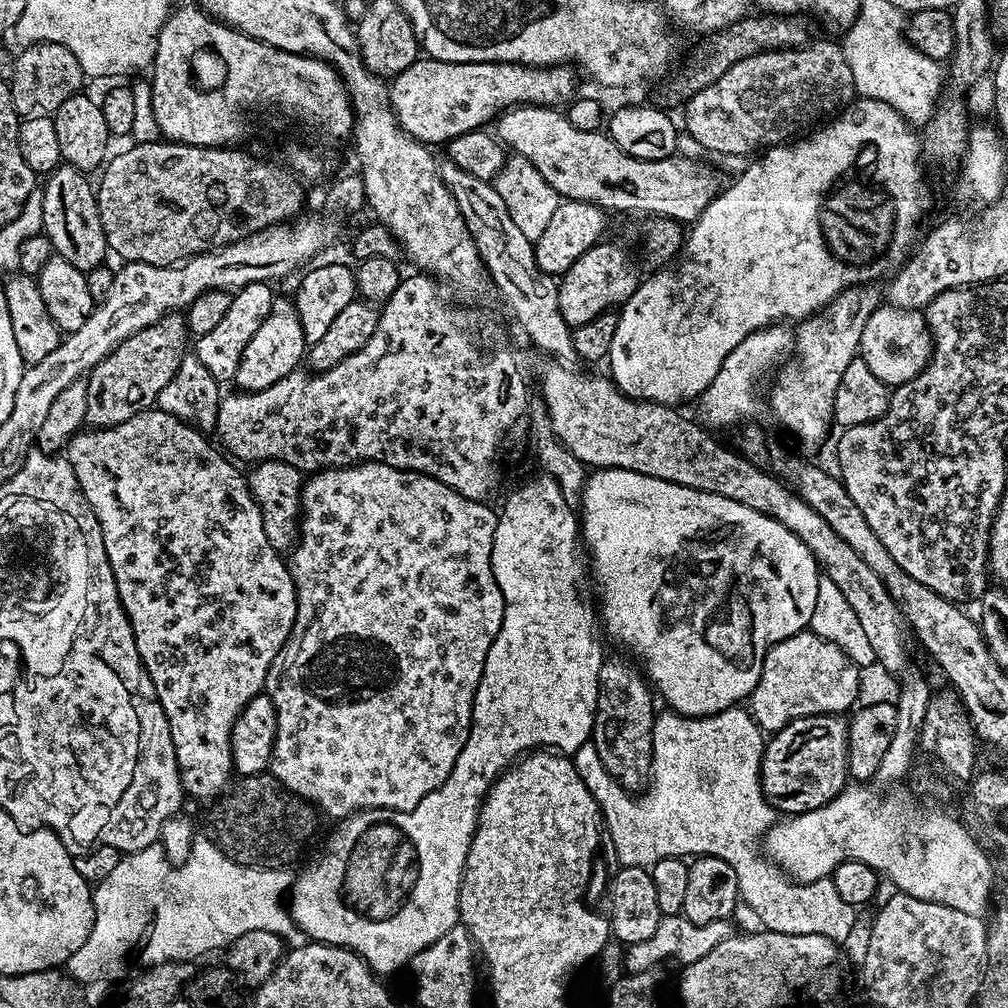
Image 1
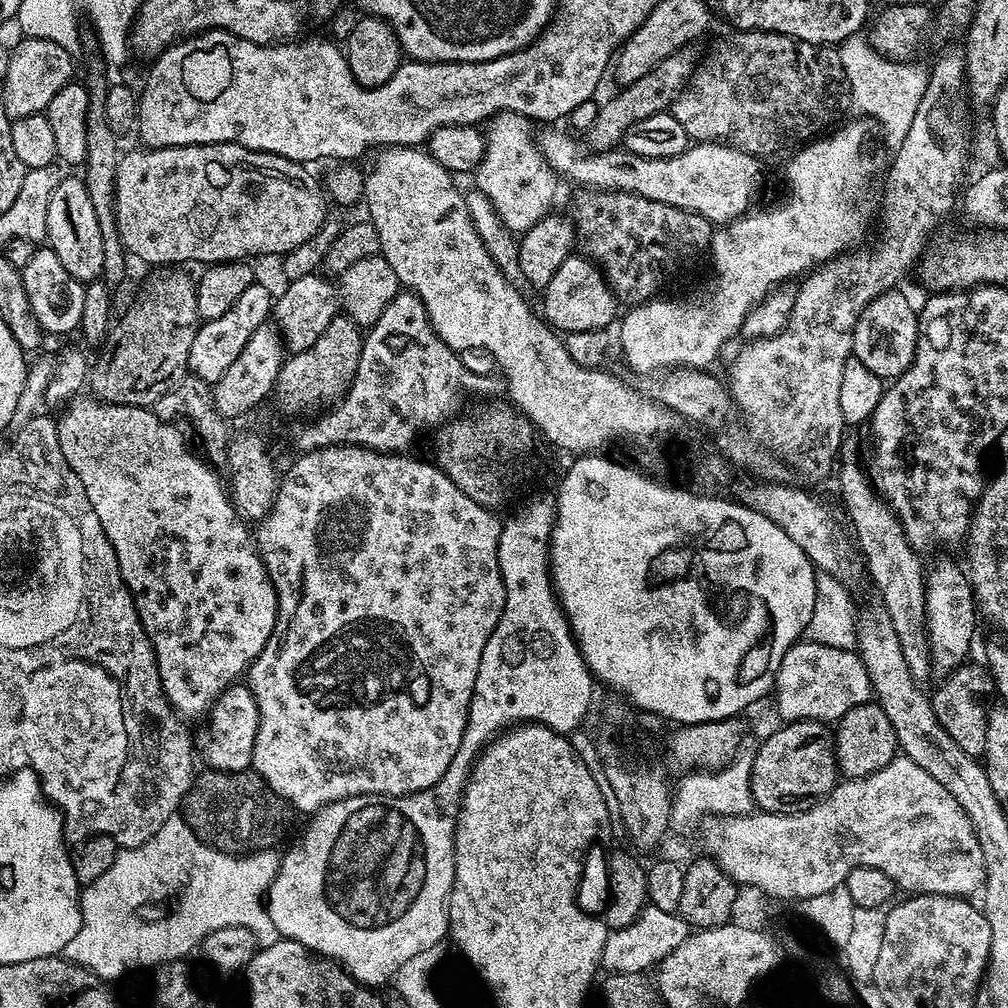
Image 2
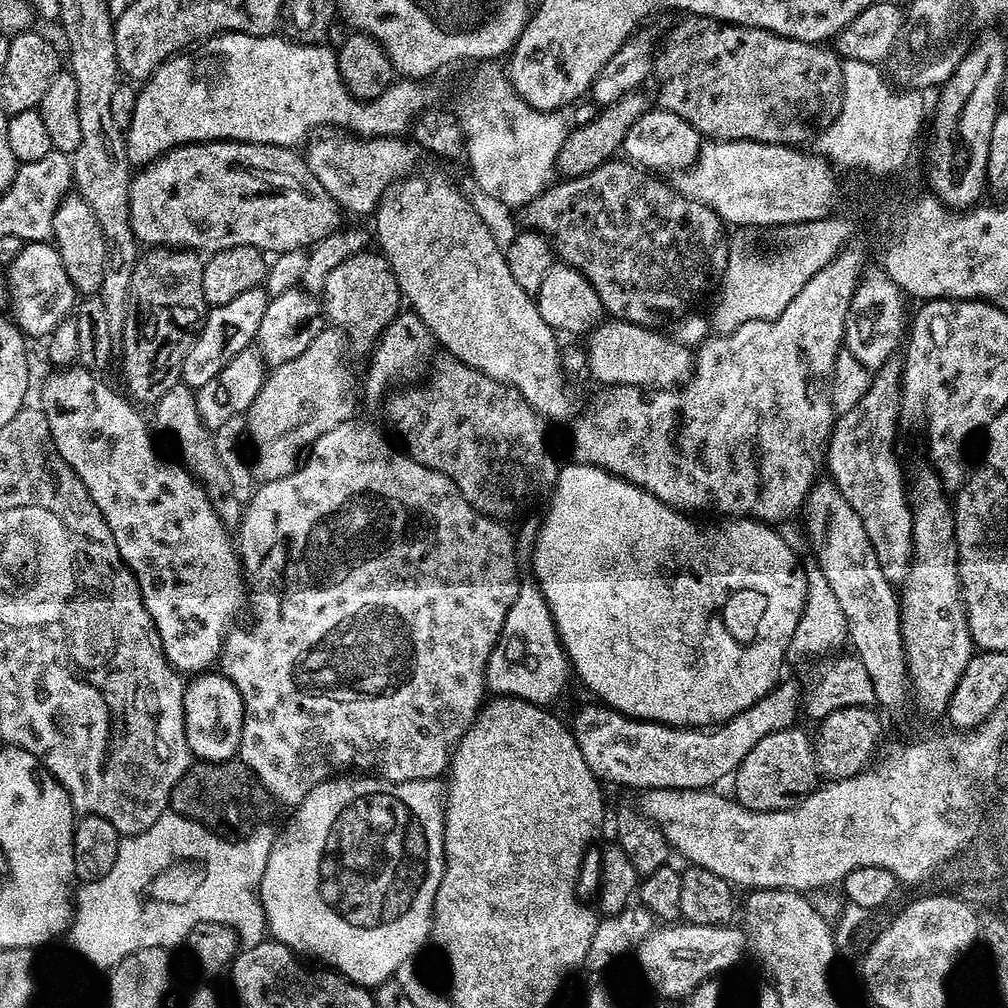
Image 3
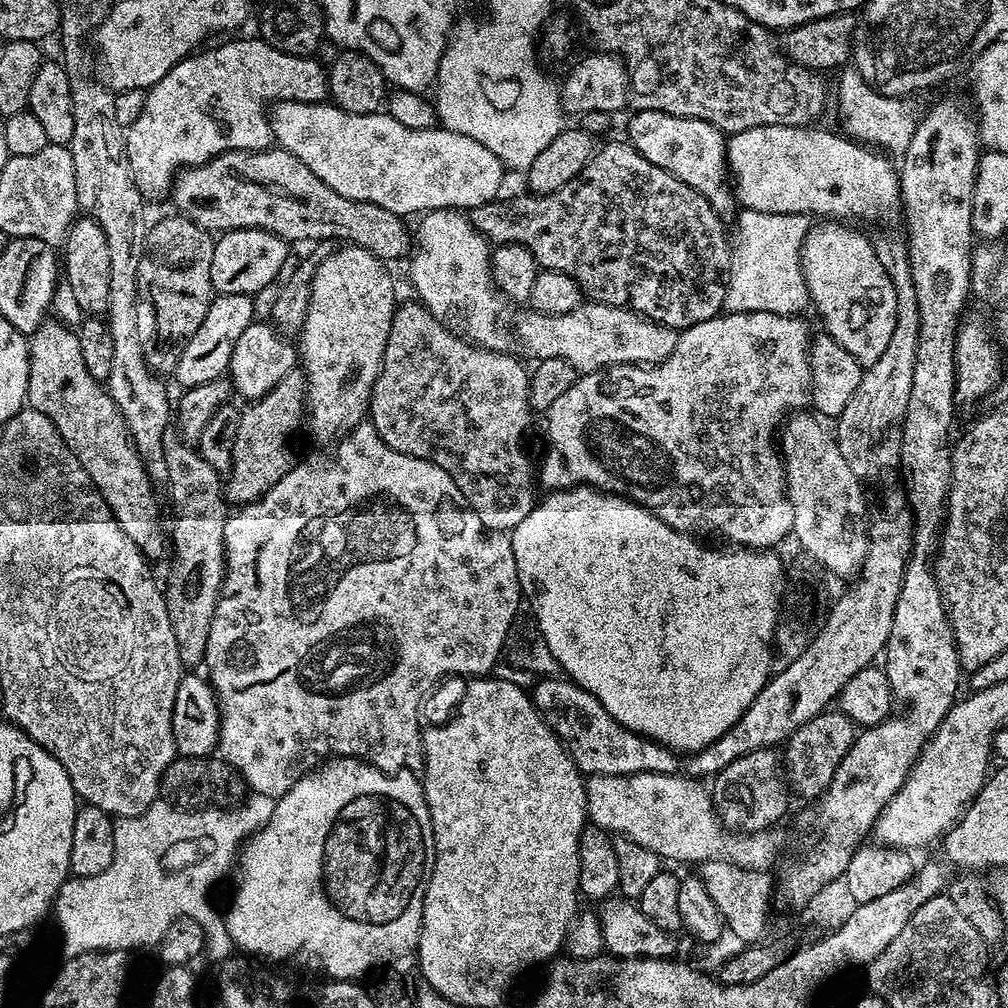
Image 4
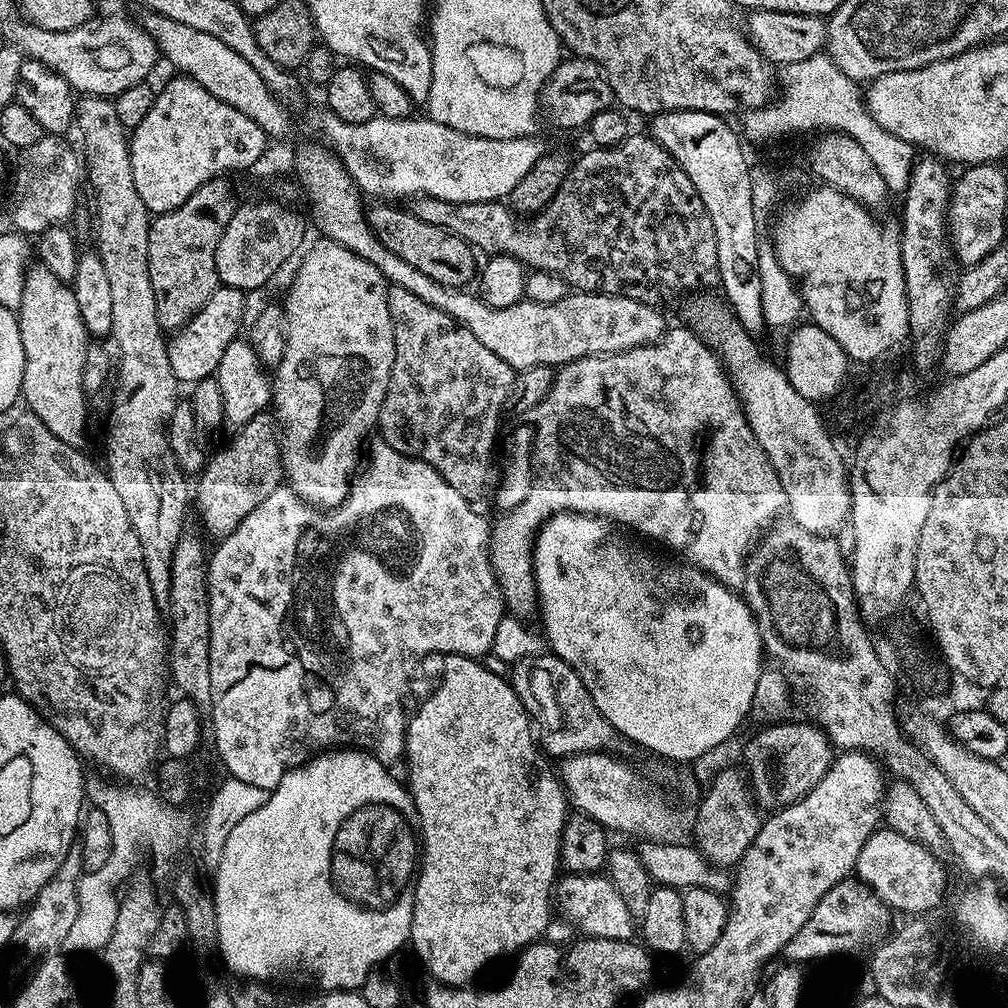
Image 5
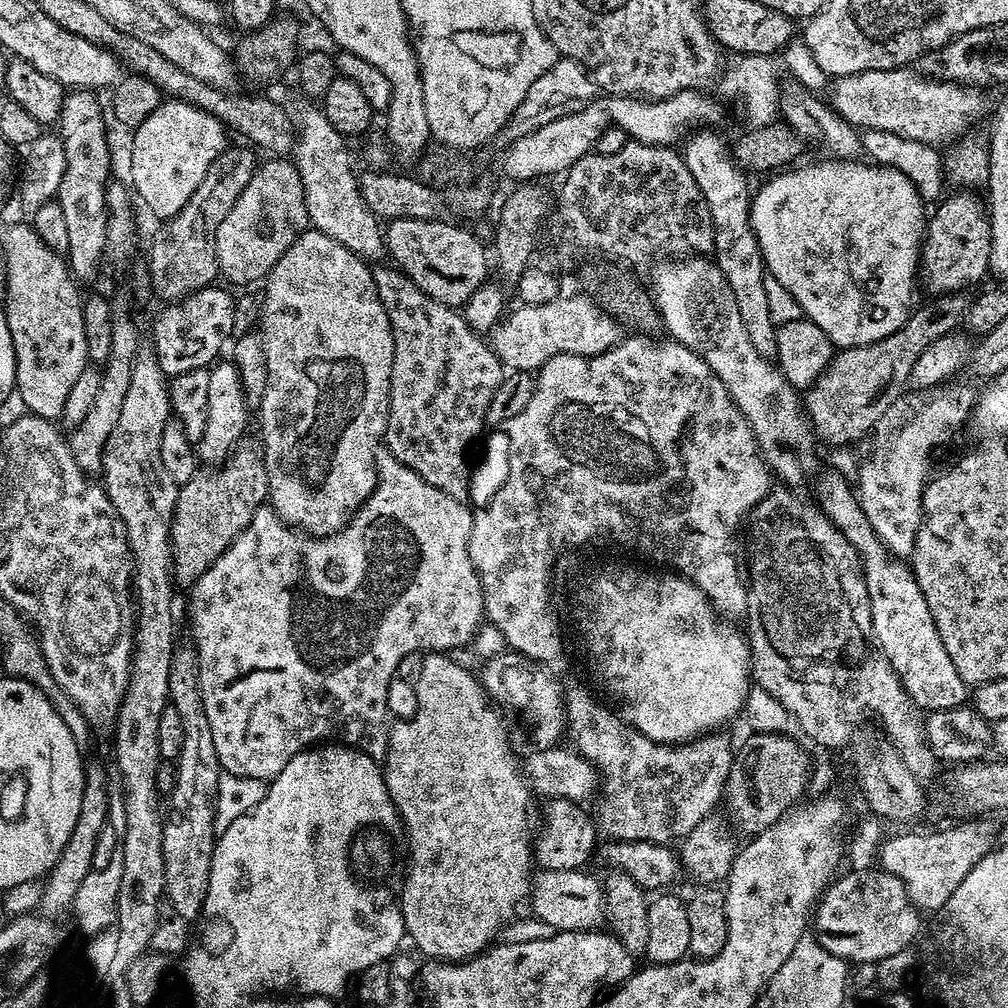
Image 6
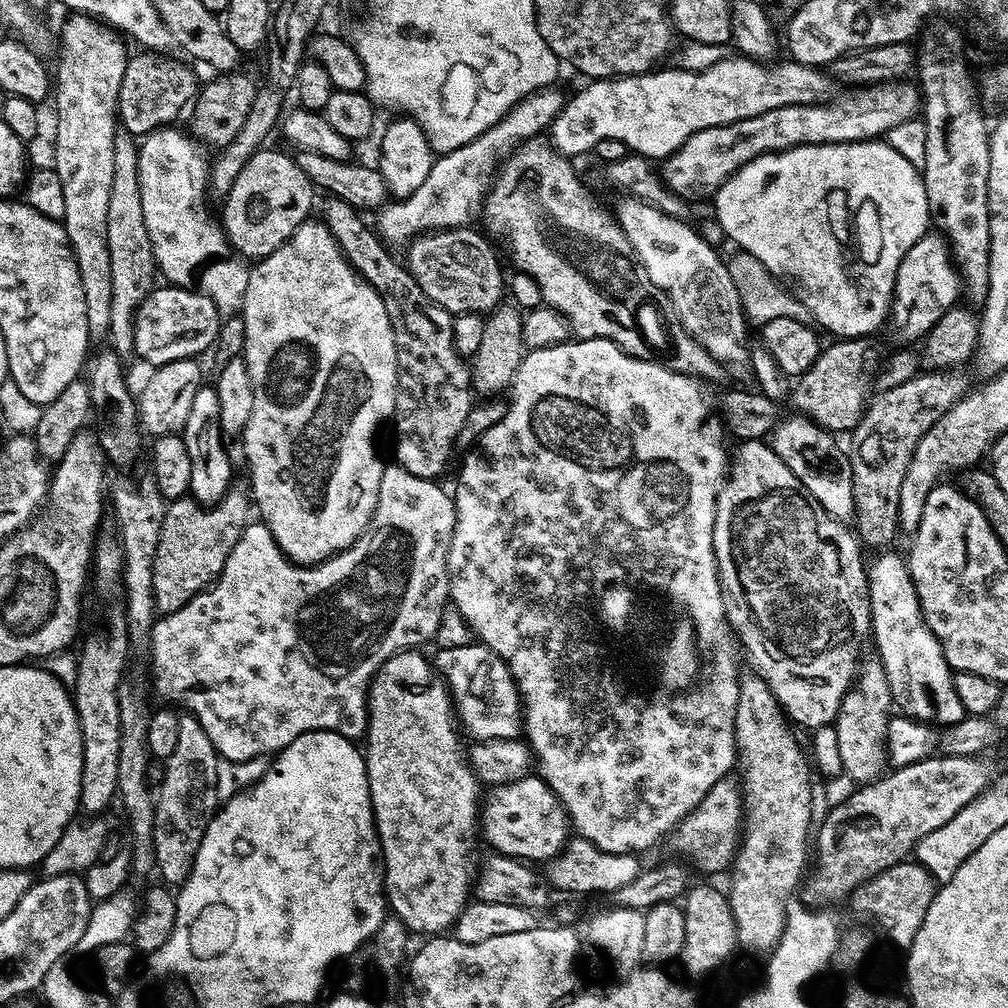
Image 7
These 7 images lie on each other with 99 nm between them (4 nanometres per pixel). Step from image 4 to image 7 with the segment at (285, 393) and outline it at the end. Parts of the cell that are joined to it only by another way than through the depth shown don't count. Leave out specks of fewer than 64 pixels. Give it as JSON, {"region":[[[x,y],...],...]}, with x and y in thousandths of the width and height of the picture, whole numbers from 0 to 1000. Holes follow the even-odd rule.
{"region":[[[237,482],[227,484],[225,490],[214,500],[203,502],[190,495],[189,491],[185,491],[178,492],[176,496],[170,497],[164,503],[161,526],[157,530],[157,546],[151,555],[151,564],[153,565],[151,584],[156,608],[172,607],[185,601],[185,597],[191,595],[197,587],[214,578],[218,566],[224,562],[224,554],[228,550],[228,546],[232,546],[236,534],[248,519],[246,504],[248,508],[247,489],[243,485],[241,488]]]}

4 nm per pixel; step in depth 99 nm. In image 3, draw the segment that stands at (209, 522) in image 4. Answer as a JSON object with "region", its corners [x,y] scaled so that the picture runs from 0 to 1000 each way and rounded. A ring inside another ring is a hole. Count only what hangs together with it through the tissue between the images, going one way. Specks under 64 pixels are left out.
{"region":[[[178,379],[155,397],[153,406],[155,406],[154,428],[156,430],[158,430],[157,428],[168,429],[171,432],[171,437],[175,439],[180,454],[183,455],[180,456],[182,463],[186,464],[190,470],[190,475],[202,484],[202,489],[208,494],[218,517],[224,522],[237,521],[240,502],[236,498],[236,494],[232,494],[228,473],[224,471],[224,465],[220,462],[220,454],[216,454],[211,426],[204,424],[196,411],[193,388],[186,381]]]}

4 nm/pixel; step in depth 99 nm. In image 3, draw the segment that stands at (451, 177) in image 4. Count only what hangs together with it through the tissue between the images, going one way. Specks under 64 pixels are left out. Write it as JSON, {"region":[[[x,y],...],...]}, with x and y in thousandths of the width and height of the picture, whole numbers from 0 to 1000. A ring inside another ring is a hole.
{"region":[[[325,133],[307,151],[304,151],[306,168],[323,185],[323,188],[337,201],[342,211],[354,210],[361,214],[372,211],[373,203],[381,195],[384,187],[410,174],[414,170],[412,142],[392,135],[350,137],[345,133]]]}

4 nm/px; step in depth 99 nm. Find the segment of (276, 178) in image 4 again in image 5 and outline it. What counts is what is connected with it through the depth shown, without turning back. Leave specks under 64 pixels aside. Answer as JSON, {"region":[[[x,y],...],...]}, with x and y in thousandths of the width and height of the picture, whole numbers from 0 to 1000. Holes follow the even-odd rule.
{"region":[[[377,200],[374,206],[366,205],[363,210],[363,217],[369,229],[376,234],[378,241],[382,242],[399,260],[407,260],[411,268],[417,268],[419,272],[429,276],[438,284],[446,286],[460,286],[469,281],[474,270],[473,251],[468,243],[462,241],[458,236],[454,236],[448,230],[443,230],[440,226],[427,224],[427,220],[419,220],[407,208],[401,210],[397,206],[388,206],[388,201]]]}

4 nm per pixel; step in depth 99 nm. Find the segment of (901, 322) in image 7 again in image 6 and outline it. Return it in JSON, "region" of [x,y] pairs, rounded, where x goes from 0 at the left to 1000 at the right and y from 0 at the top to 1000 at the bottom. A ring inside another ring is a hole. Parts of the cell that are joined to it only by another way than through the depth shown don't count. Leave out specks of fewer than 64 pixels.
{"region":[[[940,194],[929,206],[929,211],[922,213],[919,218],[919,229],[915,234],[915,245],[911,250],[911,278],[917,281],[921,292],[948,292],[959,282],[966,282],[981,273],[982,240],[984,225],[975,201],[967,202],[960,194]]]}

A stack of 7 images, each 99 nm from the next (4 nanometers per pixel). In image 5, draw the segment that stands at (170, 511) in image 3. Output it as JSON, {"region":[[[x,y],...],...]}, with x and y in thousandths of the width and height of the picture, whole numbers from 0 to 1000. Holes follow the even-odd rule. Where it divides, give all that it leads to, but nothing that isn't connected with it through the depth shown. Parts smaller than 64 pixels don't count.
{"region":[[[33,261],[24,271],[24,287],[20,297],[18,316],[24,348],[24,374],[20,384],[23,400],[27,408],[38,414],[50,427],[50,431],[54,431],[71,444],[82,445],[83,424],[87,421],[87,401],[83,398],[85,390],[81,383],[85,330],[81,312],[77,312],[77,300],[73,300],[70,285],[54,272],[50,272],[50,268],[46,268],[44,262]]]}

